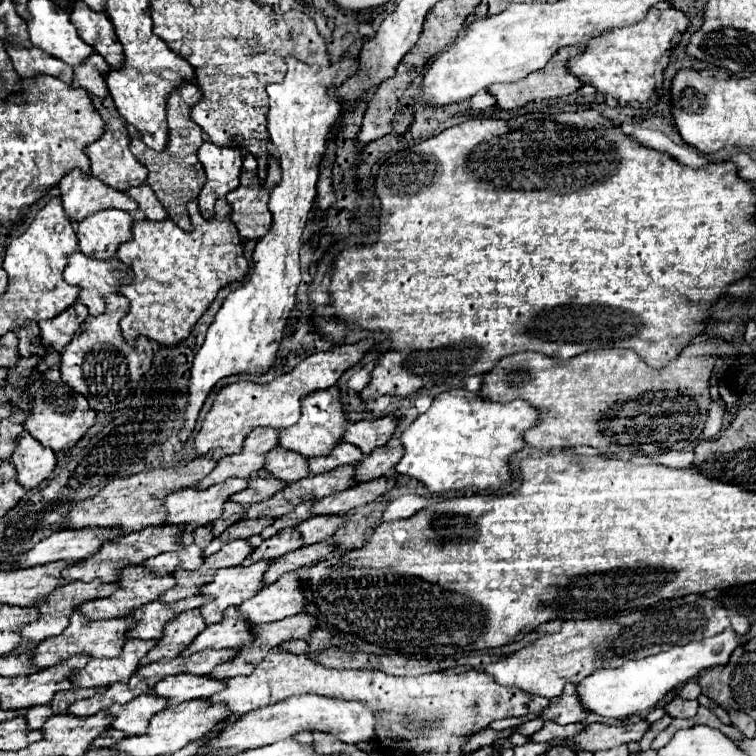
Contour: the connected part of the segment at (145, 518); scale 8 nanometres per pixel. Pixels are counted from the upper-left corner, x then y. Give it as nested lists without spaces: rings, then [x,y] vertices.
[[[206,454],[206,456],[194,458],[186,466],[176,466],[176,468],[168,468],[168,470],[158,468],[158,470],[140,472],[140,474],[134,474],[128,478],[114,478],[100,490],[98,496],[78,502],[68,512],[66,524],[72,530],[86,528],[86,526],[100,526],[100,528],[122,526],[124,534],[142,530],[146,526],[164,526],[166,524],[166,510],[162,510],[162,502],[164,502],[166,494],[196,486],[204,476],[208,476],[214,470],[214,466],[216,466],[216,462],[212,460],[212,456]]]

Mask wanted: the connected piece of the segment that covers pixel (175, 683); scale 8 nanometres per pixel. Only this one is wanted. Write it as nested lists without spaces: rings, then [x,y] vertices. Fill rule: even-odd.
[[[176,674],[160,680],[154,688],[154,692],[168,700],[170,706],[178,706],[188,700],[196,698],[210,698],[212,694],[220,692],[224,682],[210,678],[210,676],[198,676],[198,674]]]

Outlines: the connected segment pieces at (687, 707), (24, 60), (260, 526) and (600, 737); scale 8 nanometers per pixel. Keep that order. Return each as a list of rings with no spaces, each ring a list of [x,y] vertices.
[[[674,698],[672,702],[668,702],[664,706],[664,712],[672,718],[692,718],[696,714],[698,702],[696,700],[682,700],[682,698]]]
[[[6,44],[6,52],[20,78],[34,78],[34,76],[48,74],[48,76],[60,78],[66,84],[72,84],[72,78],[74,78],[72,66],[64,64],[58,58],[48,56],[46,52],[38,50],[36,46],[22,48],[16,44]]]
[[[262,516],[262,518],[246,518],[246,520],[240,520],[238,524],[234,524],[234,526],[230,526],[228,530],[224,530],[218,538],[214,538],[208,546],[206,546],[206,552],[204,552],[204,556],[210,556],[210,554],[214,554],[222,544],[226,544],[226,542],[232,542],[232,540],[238,540],[238,538],[250,538],[250,536],[254,536],[254,534],[260,534],[266,526],[270,526],[272,522],[274,522],[276,518],[272,518],[272,516]]]
[[[642,720],[638,724],[624,722],[624,726],[608,726],[608,724],[590,724],[584,732],[580,732],[574,740],[556,740],[556,742],[574,742],[584,746],[588,752],[610,750],[626,742],[640,742],[642,736],[650,730],[650,722]]]

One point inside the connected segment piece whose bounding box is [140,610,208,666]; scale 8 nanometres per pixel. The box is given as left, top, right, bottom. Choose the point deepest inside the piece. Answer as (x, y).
(179, 633)

